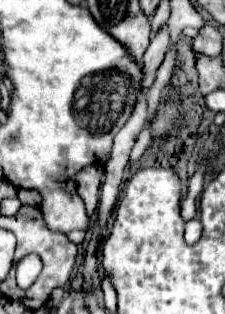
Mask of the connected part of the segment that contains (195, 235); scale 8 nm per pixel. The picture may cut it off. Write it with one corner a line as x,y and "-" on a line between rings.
197,218
185,222
185,242
187,244
193,244
201,238
201,222

